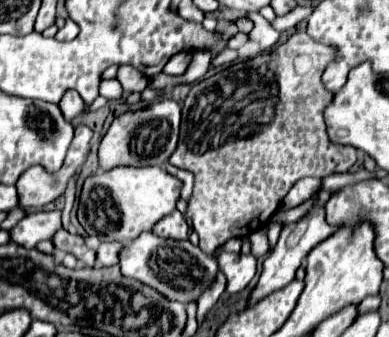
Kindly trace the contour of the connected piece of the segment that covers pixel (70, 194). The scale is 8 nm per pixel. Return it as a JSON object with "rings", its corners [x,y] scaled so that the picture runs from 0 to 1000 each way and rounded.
{"rings":[[[195,516],[185,531],[180,531],[170,567],[165,573],[167,585],[167,611],[159,623],[159,677],[175,682],[180,659],[180,629],[188,617],[193,599],[193,573],[195,573],[195,540],[203,516]]]}

